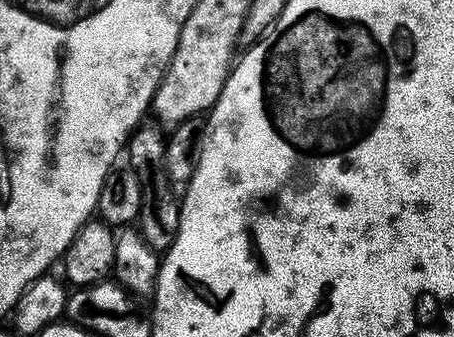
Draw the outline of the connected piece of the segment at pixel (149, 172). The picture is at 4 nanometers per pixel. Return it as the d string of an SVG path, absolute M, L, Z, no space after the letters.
M144 122L142 125L136 127L129 140L129 151L131 147L130 170L137 173L137 177L142 183L149 185L143 197L143 208L137 220L137 230L139 236L154 251L166 253L177 237L181 199L177 194L176 188L167 182L167 170L165 169L167 140L164 128L156 125L154 122L151 122L152 124L146 123Z

